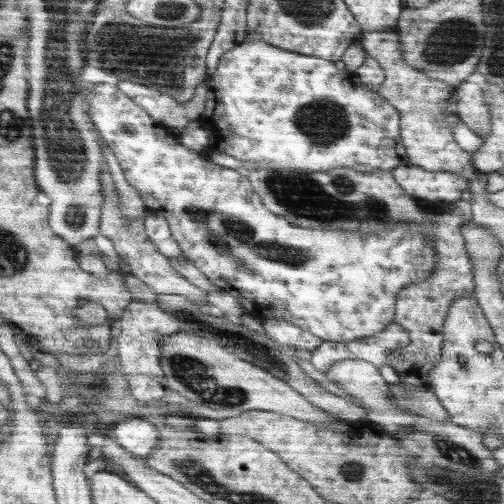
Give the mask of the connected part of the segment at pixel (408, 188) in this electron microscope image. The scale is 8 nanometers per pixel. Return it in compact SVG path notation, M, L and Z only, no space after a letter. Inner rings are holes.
M414 165L396 166L392 170L394 180L412 197L438 205L460 200L462 192L468 191L466 177L435 174Z

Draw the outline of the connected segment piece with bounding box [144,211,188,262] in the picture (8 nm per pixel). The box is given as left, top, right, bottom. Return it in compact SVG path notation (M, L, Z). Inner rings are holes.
M155 211L149 212L144 220L145 232L149 235L150 241L154 243L154 247L164 257L177 258L177 260L187 260L178 246L178 242L172 238L172 232L168 226L163 214Z

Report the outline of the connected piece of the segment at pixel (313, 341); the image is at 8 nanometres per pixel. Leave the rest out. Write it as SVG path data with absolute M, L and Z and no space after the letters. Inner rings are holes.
M270 318L270 320L262 322L262 331L280 346L287 348L312 351L323 344L321 339L313 336L310 332L293 325L290 322Z

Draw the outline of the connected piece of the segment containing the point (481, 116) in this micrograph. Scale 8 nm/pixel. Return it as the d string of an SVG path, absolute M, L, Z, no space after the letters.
M466 80L455 89L455 92L460 119L480 138L488 137L488 133L492 131L492 116L485 102L483 85Z

